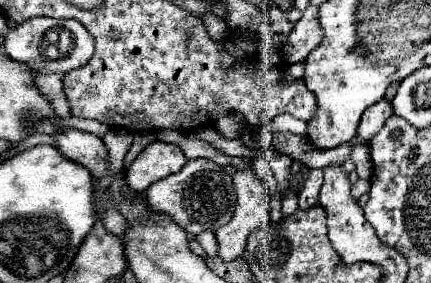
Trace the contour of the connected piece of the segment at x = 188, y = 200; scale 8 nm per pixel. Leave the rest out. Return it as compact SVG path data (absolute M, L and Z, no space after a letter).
M199 158L187 160L181 172L167 176L147 188L147 202L151 210L171 216L185 232L201 234L203 230L217 232L223 224L227 224L235 212L235 190L231 176L223 170L223 166Z

